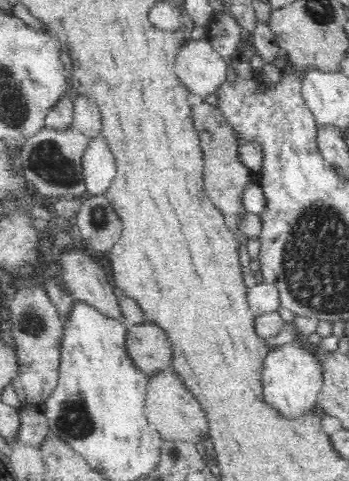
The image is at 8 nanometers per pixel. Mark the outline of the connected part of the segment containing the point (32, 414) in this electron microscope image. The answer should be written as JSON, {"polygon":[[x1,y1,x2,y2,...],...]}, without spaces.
{"polygon":[[24,404,19,409,19,415,21,423,19,440,32,447,42,447,48,435,52,435,42,408]]}

